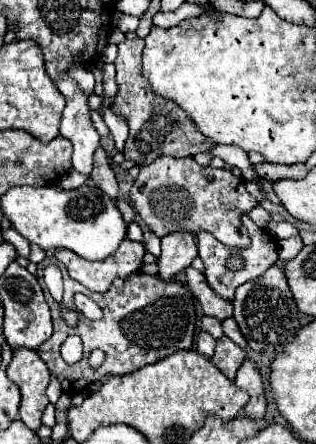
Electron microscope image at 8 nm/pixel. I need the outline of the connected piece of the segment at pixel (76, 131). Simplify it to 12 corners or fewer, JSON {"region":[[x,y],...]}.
{"region":[[68,73],[56,81],[66,99],[60,135],[74,145],[74,169],[90,175],[100,135],[88,95]]}

